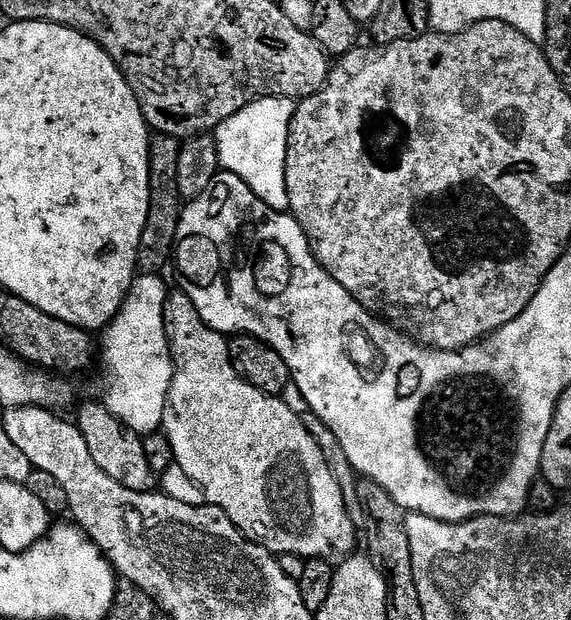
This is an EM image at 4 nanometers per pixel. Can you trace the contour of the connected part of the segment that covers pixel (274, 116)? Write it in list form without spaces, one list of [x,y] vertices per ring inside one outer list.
[[[261,97],[234,113],[234,117],[230,117],[214,132],[221,168],[242,177],[242,181],[250,185],[259,199],[277,209],[288,207],[286,161],[296,109],[297,104],[291,99]]]

